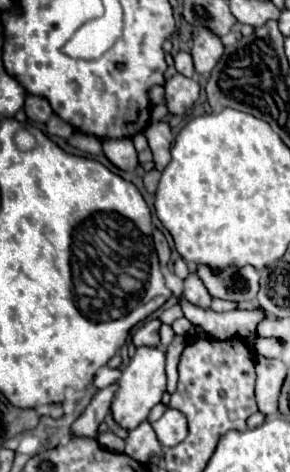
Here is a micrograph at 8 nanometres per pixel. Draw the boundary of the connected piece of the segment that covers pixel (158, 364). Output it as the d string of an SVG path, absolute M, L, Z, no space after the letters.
M138 347L136 355L130 359L126 369L122 371L122 377L118 379L118 391L112 401L112 413L116 423L120 423L124 429L134 429L142 421L146 421L150 409L160 403L164 391L166 391L166 351L162 347Z

